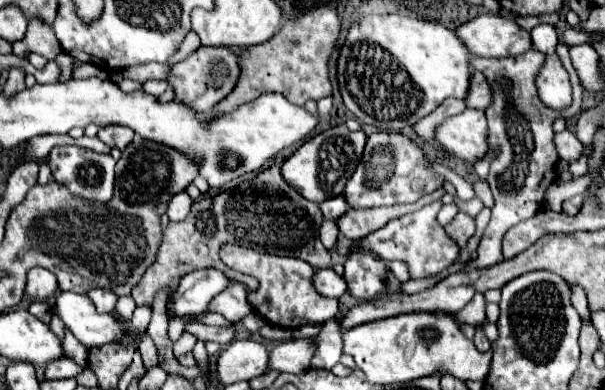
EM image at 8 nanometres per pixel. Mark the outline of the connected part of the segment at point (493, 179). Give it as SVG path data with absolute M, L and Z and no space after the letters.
M558 44L556 55L562 61L564 69L570 75L572 85L572 105L568 109L548 109L538 93L536 93L536 73L540 73L546 57L540 51L530 49L524 55L508 57L508 59L484 59L484 57L472 57L474 69L482 71L488 79L488 83L494 89L494 103L486 109L488 127L490 127L490 145L492 149L498 149L498 159L490 163L488 183L494 193L494 207L490 223L484 231L484 237L478 247L478 259L470 261L470 267L464 267L464 271L470 269L482 269L496 265L504 261L502 257L502 237L504 233L514 227L520 221L530 219L544 201L544 193L550 187L550 183L556 179L556 163L558 153L554 147L554 131L552 123L556 117L570 117L580 111L580 101L583 98L584 88L581 86L576 69L570 61L569 47L566 44Z

